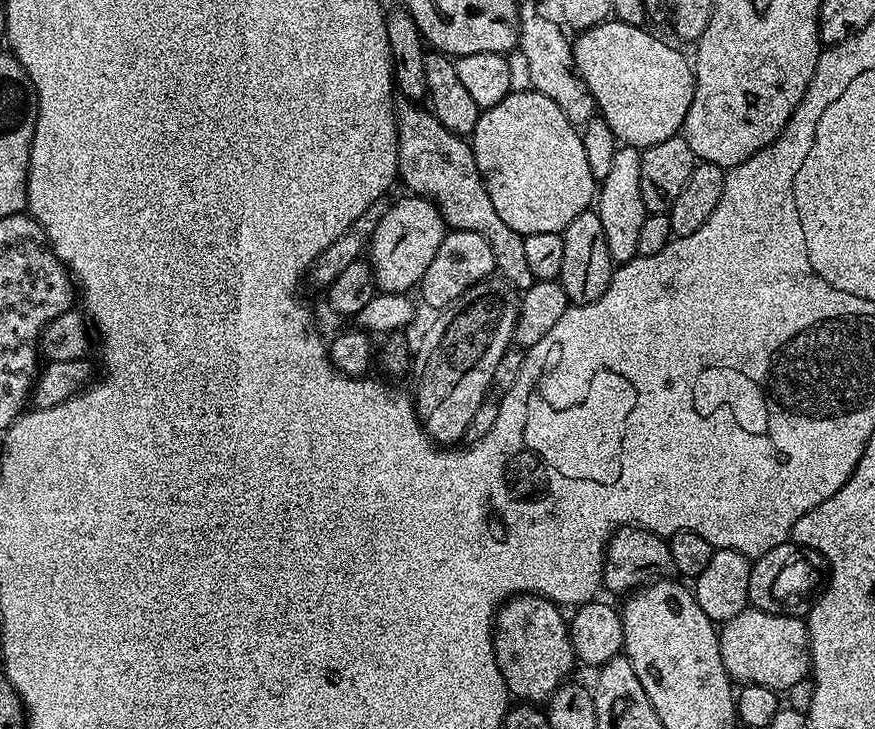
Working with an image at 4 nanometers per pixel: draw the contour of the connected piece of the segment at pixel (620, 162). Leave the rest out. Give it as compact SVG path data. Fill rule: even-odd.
M627 146L617 147L613 164L606 178L599 181L598 195L594 200L594 211L602 218L602 230L606 233L606 246L610 250L613 265L622 266L637 256L638 233L642 222L649 216L642 202L642 178L640 177L641 149Z

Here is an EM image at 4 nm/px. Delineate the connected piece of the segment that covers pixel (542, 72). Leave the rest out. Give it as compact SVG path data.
M520 4L520 42L518 52L524 55L524 64L528 67L528 80L535 91L546 94L562 114L574 125L589 124L597 115L598 109L586 82L576 72L572 61L572 45L569 37L564 37L565 29L555 24L548 16L543 16L532 4Z

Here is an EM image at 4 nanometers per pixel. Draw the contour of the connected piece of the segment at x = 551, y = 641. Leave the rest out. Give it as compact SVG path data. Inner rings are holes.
M527 594L523 596L513 596L512 599L504 601L503 604L500 605L499 612L496 613L494 617L494 631L492 633L492 645L494 646L494 658L498 662L498 670L502 674L502 678L506 682L506 686L508 687L509 693L517 701L520 702L544 702L547 701L548 697L552 695L553 692L556 691L557 688L560 687L561 684L565 683L569 679L568 676L572 672L572 664L575 665L577 663L576 655L574 654L574 650L572 649L572 638L570 635L570 624L566 619L566 616L563 616L561 609L555 604L552 600L547 600L545 596L529 596Z

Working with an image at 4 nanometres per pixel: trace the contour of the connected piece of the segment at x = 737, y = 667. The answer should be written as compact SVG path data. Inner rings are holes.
M751 606L734 618L723 621L719 629L720 653L729 676L741 685L757 684L777 694L787 693L796 682L809 675L812 659L808 649L808 625L796 616L783 616L780 610L763 612Z

